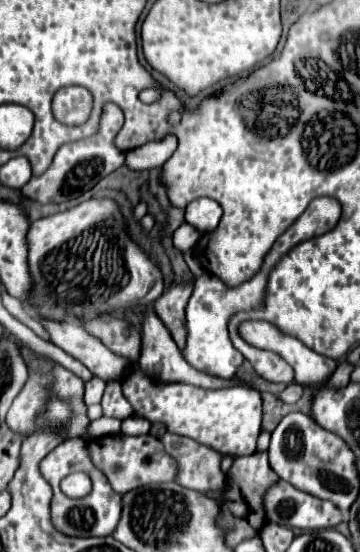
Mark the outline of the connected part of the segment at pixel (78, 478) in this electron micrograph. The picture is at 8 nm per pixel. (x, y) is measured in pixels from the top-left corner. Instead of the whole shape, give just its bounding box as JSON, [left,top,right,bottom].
[60,473,92,499]

